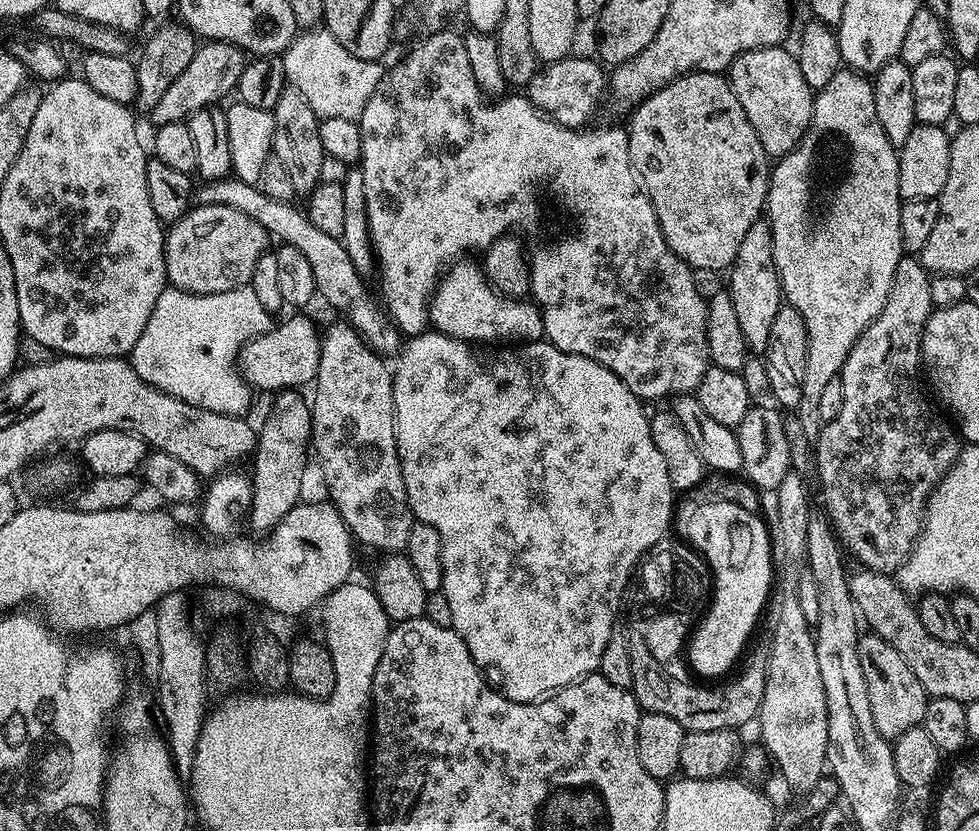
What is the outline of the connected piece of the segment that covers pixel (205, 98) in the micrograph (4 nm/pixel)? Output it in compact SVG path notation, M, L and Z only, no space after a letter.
M209 40L201 43L197 47L194 58L190 58L190 66L186 66L186 70L178 74L174 86L170 86L170 90L166 90L158 106L154 106L150 114L153 125L159 126L179 120L187 121L188 117L198 110L219 105L223 96L231 97L236 91L238 78L242 78L245 63L246 53L236 44L228 44L225 40Z

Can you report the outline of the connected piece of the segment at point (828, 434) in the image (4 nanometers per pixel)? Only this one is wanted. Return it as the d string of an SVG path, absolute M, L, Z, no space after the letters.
M906 254L898 262L898 270L894 274L894 282L892 283L892 292L886 298L886 306L878 314L878 318L869 328L867 328L858 338L858 342L854 342L854 346L850 350L850 354L846 358L846 362L842 366L838 379L844 387L844 401L842 402L842 411L839 412L838 418L827 421L820 429L820 436L814 443L814 451L816 454L816 471L815 475L820 476L820 484L824 487L824 502L828 506L826 511L827 517L831 521L831 528L835 532L836 539L849 552L852 551L856 555L856 560L861 569L870 572L883 572L885 574L899 573L900 567L908 560L908 555L912 553L912 547L916 544L916 540L920 537L920 532L924 529L924 513L928 506L928 500L932 497L932 489L939 484L942 477L952 469L952 463L960 457L960 449L962 447L961 437L958 435L957 429L943 415L932 409L933 401L930 399L929 393L920 389L920 380L922 384L922 361L920 358L920 343L922 342L922 334L926 322L933 312L932 303L930 302L930 282L932 276L927 268L920 263L915 255Z

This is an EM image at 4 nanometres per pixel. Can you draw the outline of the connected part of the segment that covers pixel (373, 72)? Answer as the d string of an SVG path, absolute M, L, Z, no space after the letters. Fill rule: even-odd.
M323 26L297 33L295 41L281 55L281 60L285 81L306 98L321 119L334 117L357 121L386 71L377 60L355 58Z

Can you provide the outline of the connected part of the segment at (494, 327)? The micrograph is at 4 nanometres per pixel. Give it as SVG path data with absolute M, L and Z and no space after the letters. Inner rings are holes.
M464 258L445 271L428 306L428 319L437 332L469 342L499 342L515 346L545 339L540 309L524 298L509 298L494 291L484 278L483 267Z

